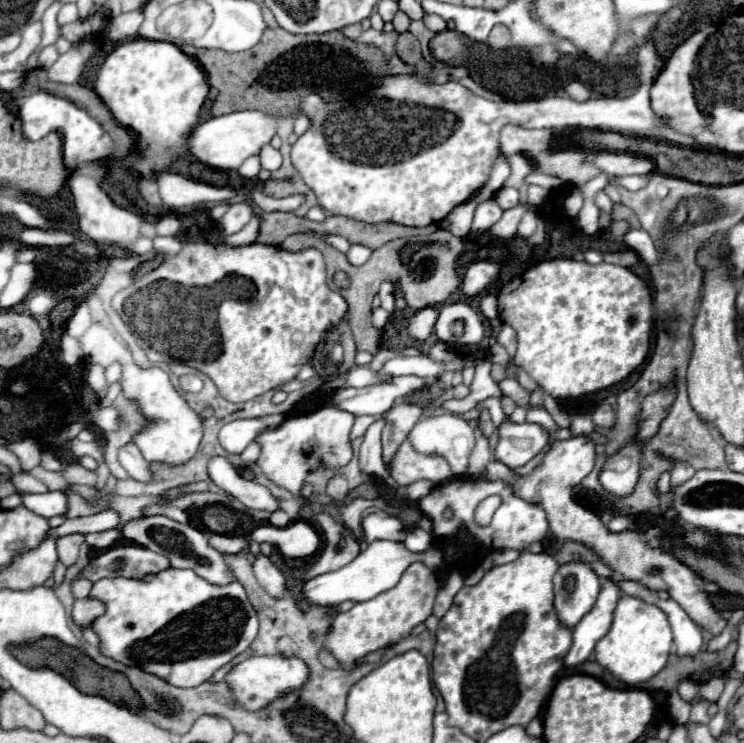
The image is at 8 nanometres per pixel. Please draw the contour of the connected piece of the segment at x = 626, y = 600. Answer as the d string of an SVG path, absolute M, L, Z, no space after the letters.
M621 596L613 612L611 630L595 646L595 660L605 670L609 670L617 680L635 686L663 670L669 658L671 642L673 642L671 626L667 622L667 616L657 606L631 596Z

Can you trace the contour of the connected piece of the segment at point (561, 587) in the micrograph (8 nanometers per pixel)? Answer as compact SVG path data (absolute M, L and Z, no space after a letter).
M585 562L563 564L555 574L555 612L559 624L565 628L577 626L577 622L593 608L601 580Z

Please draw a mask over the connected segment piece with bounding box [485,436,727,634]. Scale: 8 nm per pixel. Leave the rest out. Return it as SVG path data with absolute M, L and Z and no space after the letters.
M579 436L579 438L553 442L543 462L527 478L513 474L511 468L507 468L501 462L489 462L485 468L485 476L489 480L497 480L497 478L511 480L517 496L525 498L527 502L541 504L547 510L551 536L555 536L557 540L575 540L591 546L603 558L603 562L607 562L621 578L639 580L651 590L669 592L669 596L677 604L681 604L681 608L691 616L695 624L707 628L713 634L719 634L727 626L727 622L713 608L703 586L697 584L695 580L697 574L691 572L691 568L687 568L671 554L671 542L673 542L671 536L667 536L659 526L649 528L647 532L627 530L621 534L609 534L597 514L593 514L591 510L587 510L585 506L573 500L575 486L593 470L593 466L595 466L595 442L587 436Z

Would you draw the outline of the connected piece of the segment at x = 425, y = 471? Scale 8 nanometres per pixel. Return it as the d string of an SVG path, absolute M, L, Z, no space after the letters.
M405 440L399 452L391 460L391 476L397 484L413 484L417 480L431 480L433 484L445 484L453 478L447 460L439 456L425 456L411 448L409 440Z

